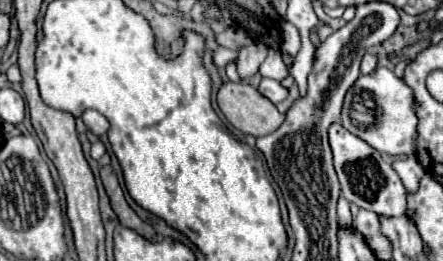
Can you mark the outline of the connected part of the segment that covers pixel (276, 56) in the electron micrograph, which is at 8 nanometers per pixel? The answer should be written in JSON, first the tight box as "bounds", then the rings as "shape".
{"bounds":[259,49,289,81],"shape":[[[275,49],[269,51],[267,59],[265,59],[265,61],[261,63],[261,67],[259,67],[259,73],[261,73],[263,77],[277,81],[281,81],[289,75],[287,67],[282,60],[281,53],[275,51]]]}

